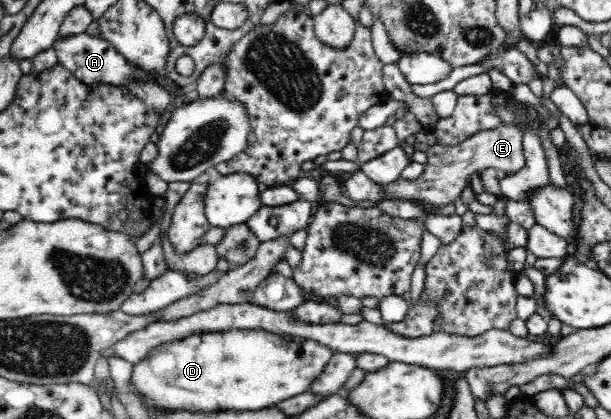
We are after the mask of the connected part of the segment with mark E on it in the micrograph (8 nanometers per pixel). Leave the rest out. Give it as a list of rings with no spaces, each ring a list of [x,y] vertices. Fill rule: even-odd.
[[[498,125],[496,128],[472,135],[454,147],[444,147],[436,143],[427,151],[428,161],[418,179],[412,181],[398,179],[389,186],[382,185],[386,199],[412,197],[440,207],[440,205],[454,203],[455,199],[461,195],[461,189],[465,186],[466,179],[470,178],[473,172],[497,169],[506,176],[518,173],[525,165],[523,134],[519,130],[519,125]]]

